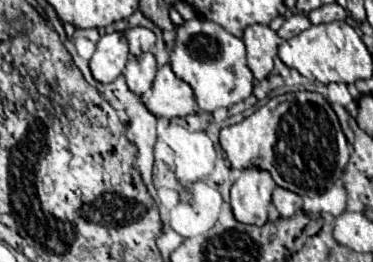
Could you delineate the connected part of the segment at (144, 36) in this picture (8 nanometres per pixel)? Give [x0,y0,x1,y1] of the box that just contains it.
[125,28,155,56]

